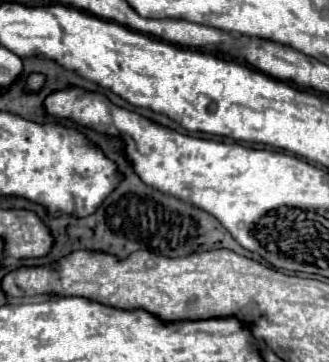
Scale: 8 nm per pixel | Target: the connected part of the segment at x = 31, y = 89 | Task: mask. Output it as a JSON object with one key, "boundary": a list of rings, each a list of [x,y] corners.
{"boundary":[[[31,73],[31,75],[27,77],[27,81],[25,81],[25,91],[27,91],[27,93],[39,93],[41,87],[43,87],[43,83],[45,83],[45,75],[41,75],[41,73]]]}

